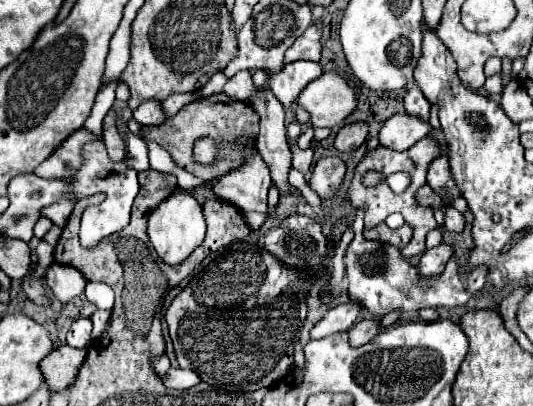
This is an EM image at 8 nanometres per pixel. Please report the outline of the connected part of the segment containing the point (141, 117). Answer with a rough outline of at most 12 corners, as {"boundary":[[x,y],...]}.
{"boundary":[[144,102],[134,110],[142,126],[158,126],[166,120],[160,102]]}

